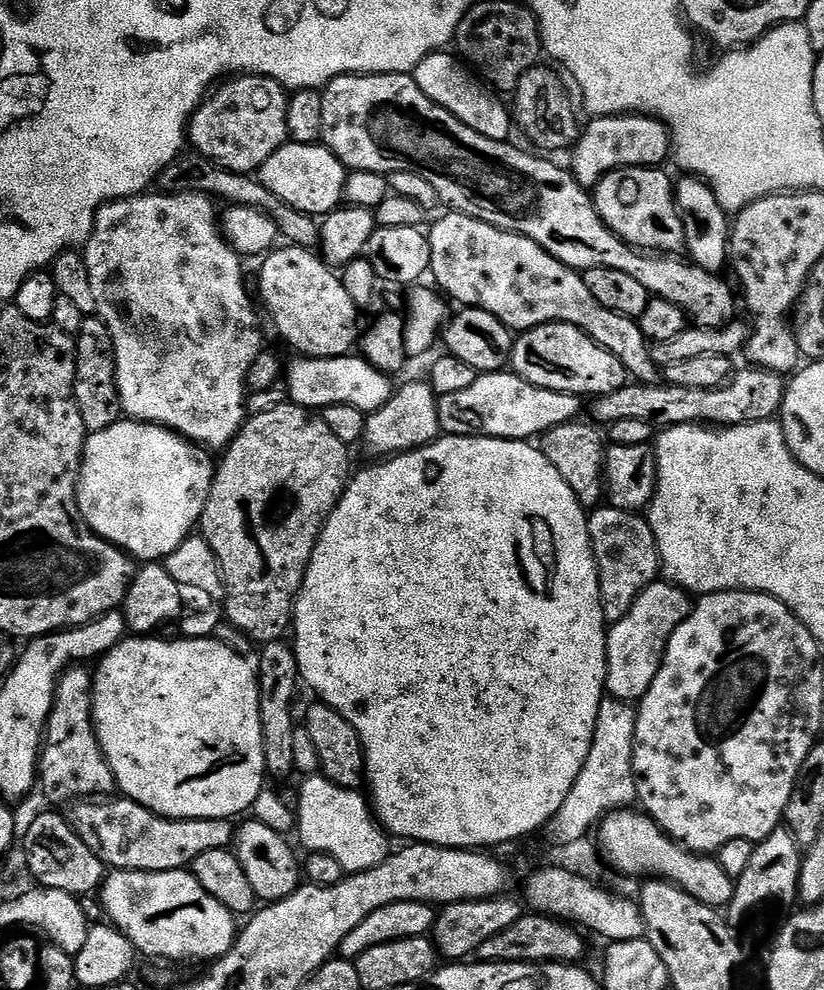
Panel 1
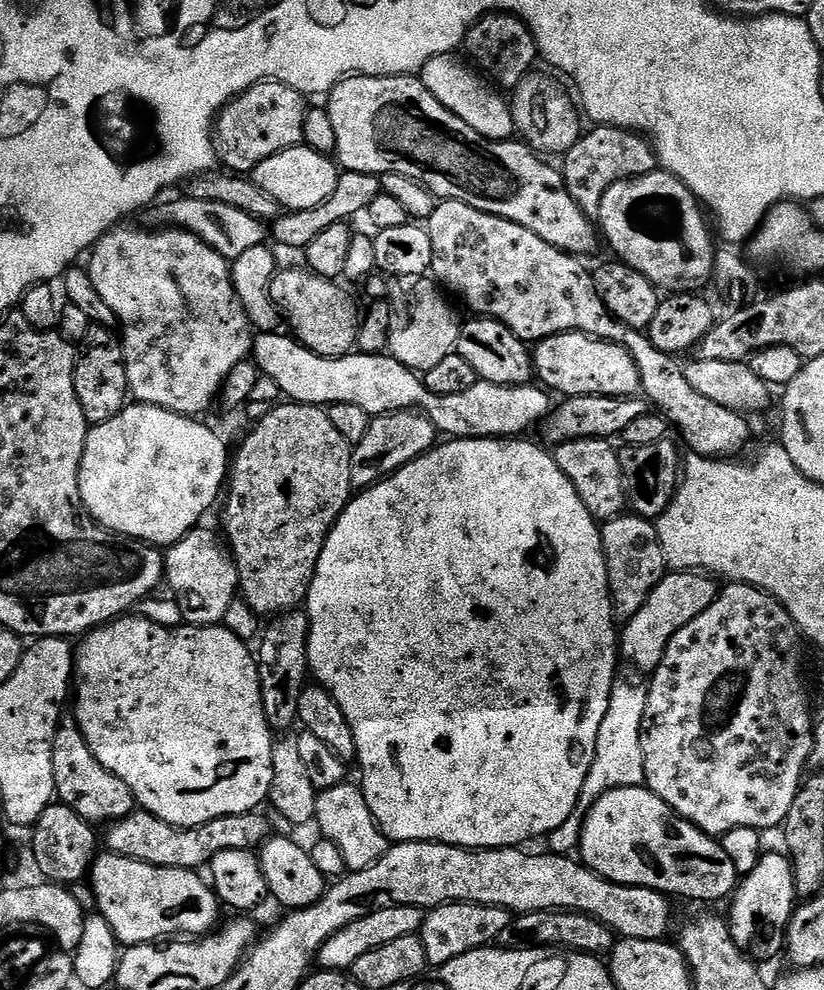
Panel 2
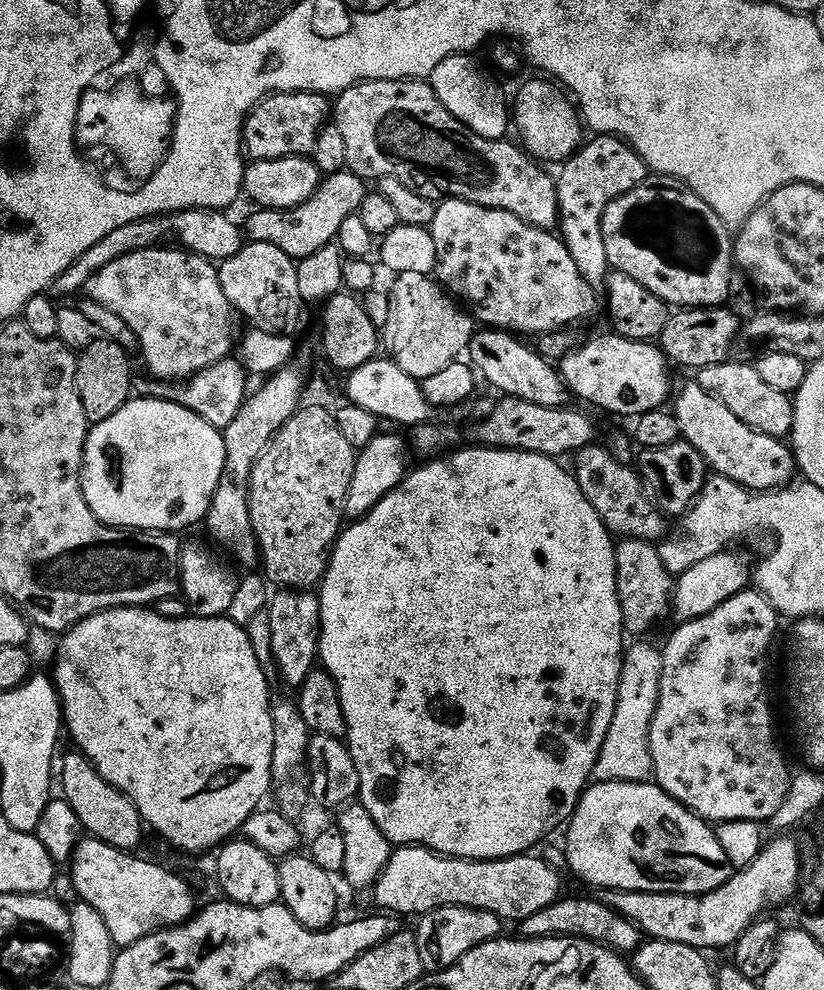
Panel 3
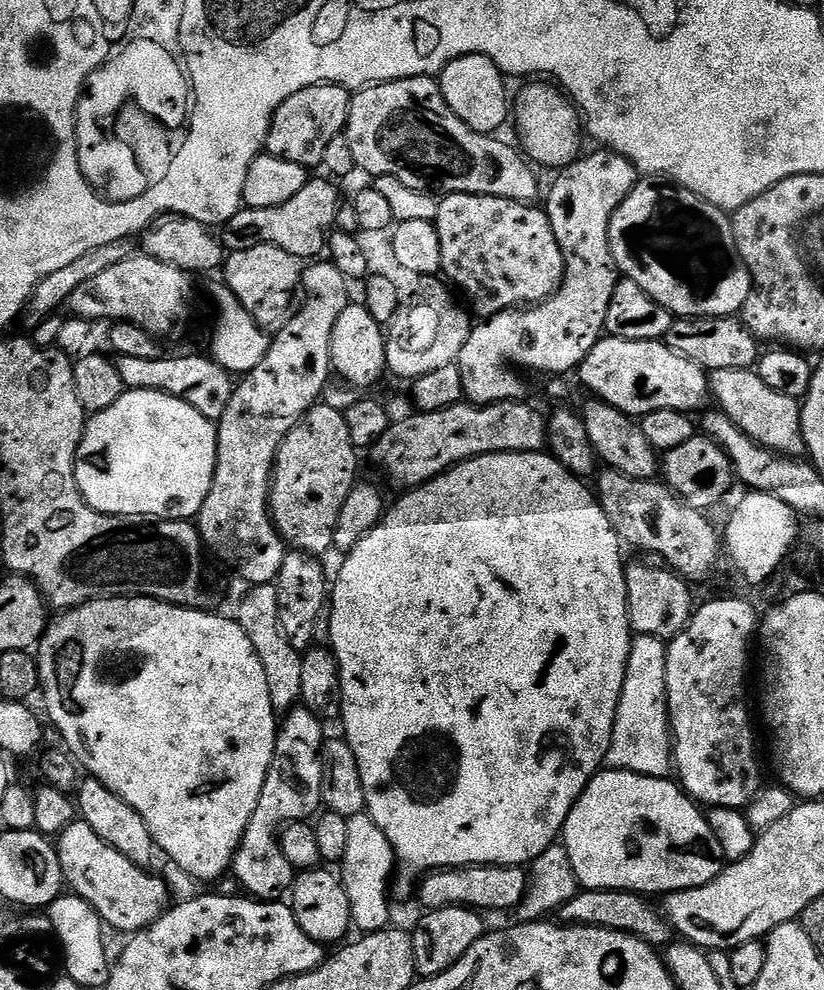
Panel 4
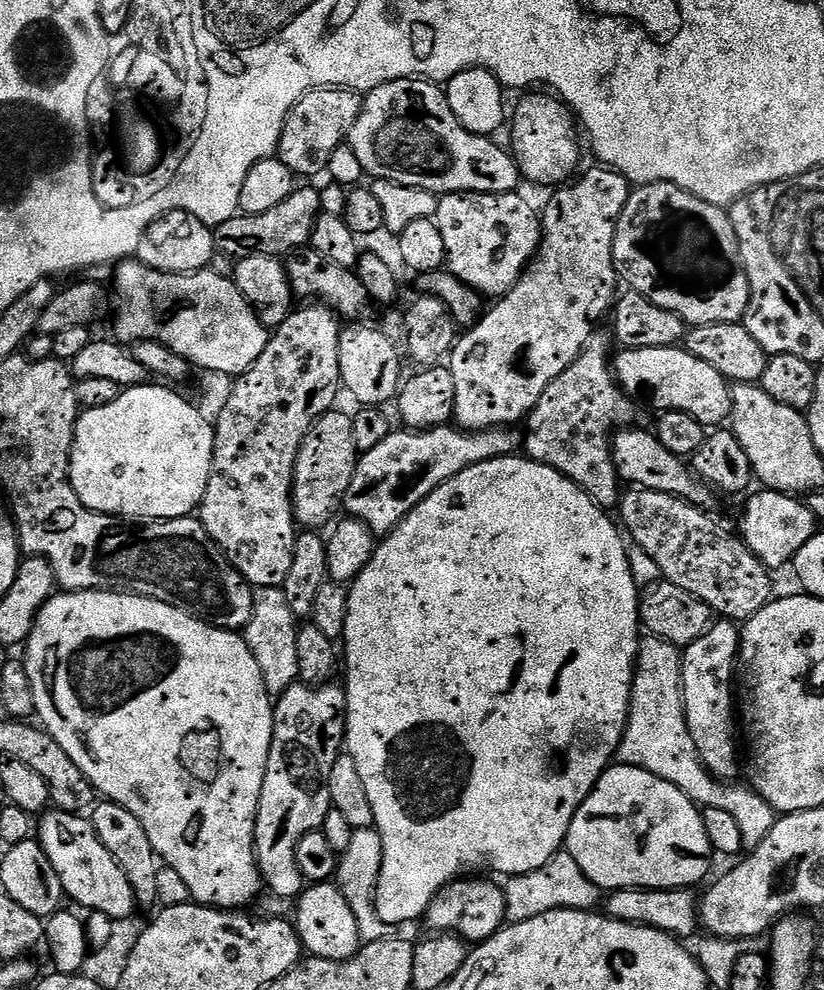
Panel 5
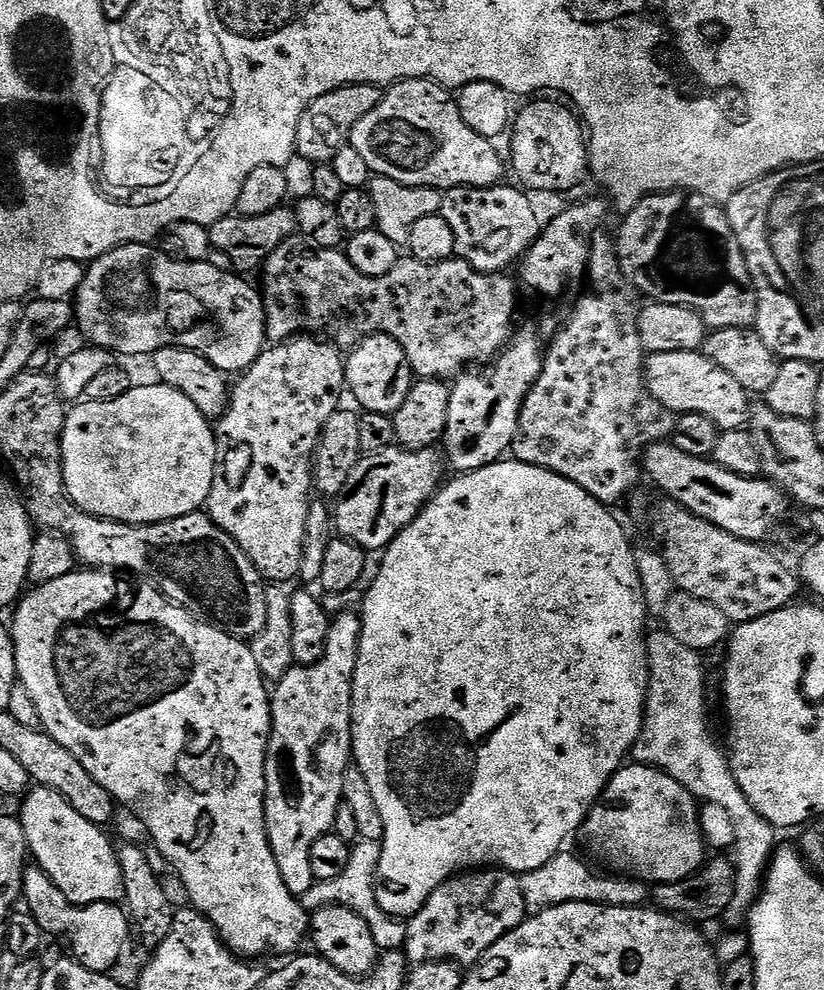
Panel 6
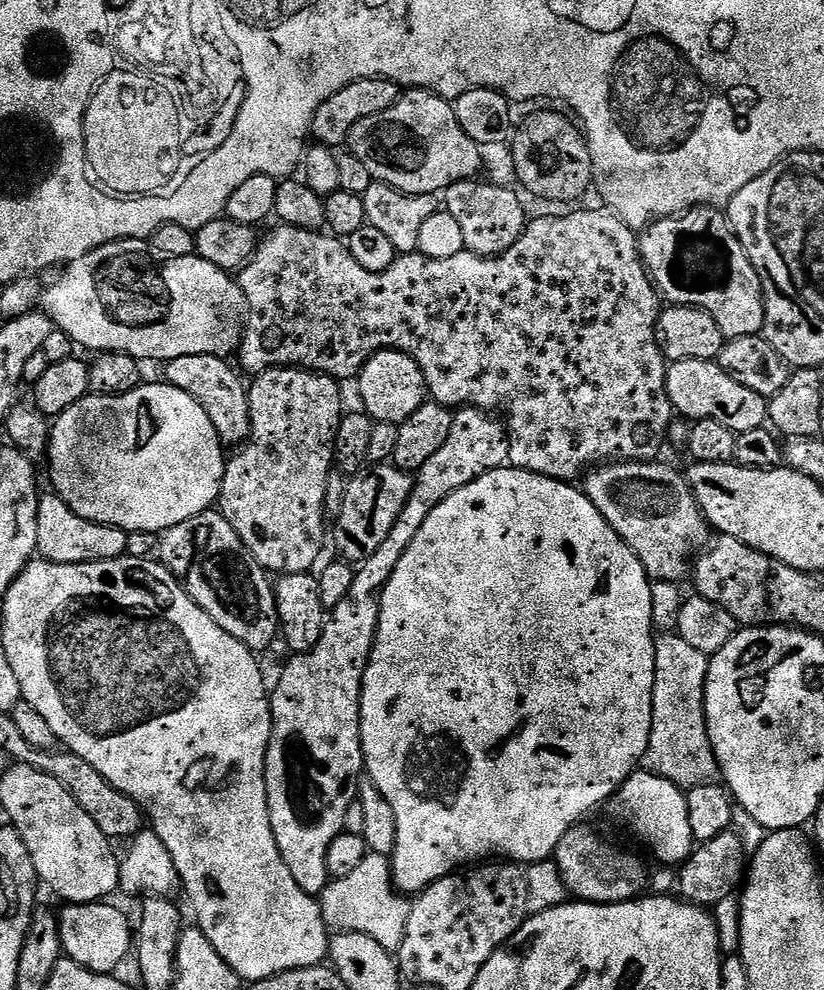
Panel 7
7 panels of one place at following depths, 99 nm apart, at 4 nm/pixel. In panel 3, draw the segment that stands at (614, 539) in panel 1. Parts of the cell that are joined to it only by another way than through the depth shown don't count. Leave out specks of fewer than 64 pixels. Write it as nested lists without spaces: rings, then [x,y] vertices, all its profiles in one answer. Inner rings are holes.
[[[621,539],[616,545],[616,581],[618,582],[618,602],[622,606],[624,632],[648,632],[660,619],[669,615],[672,606],[674,577],[666,570],[660,557],[659,547],[651,540]]]

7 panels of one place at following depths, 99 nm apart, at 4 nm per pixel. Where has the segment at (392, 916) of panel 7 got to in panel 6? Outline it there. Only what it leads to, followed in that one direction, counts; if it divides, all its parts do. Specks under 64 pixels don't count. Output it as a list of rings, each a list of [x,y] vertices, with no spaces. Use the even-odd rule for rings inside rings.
[[[360,840],[350,854],[350,866],[339,878],[322,880],[316,883],[307,894],[299,897],[300,905],[314,913],[329,904],[341,904],[344,908],[354,910],[370,926],[370,934],[374,934],[377,949],[396,948],[403,949],[404,939],[408,933],[407,927],[399,919],[387,916],[376,901],[376,886],[378,883],[378,869],[380,866],[381,845],[374,840]]]

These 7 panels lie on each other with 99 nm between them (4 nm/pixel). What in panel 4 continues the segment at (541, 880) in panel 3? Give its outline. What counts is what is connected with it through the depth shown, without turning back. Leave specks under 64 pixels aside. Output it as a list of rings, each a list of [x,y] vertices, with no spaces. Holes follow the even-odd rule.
[[[477,866],[474,868],[450,868],[437,870],[423,877],[424,885],[418,888],[420,900],[425,904],[425,909],[435,910],[437,908],[450,908],[453,906],[467,906],[473,910],[485,910],[489,908],[492,912],[504,912],[507,908],[516,910],[524,900],[525,892],[529,888],[529,873],[523,867],[497,868],[495,866]]]

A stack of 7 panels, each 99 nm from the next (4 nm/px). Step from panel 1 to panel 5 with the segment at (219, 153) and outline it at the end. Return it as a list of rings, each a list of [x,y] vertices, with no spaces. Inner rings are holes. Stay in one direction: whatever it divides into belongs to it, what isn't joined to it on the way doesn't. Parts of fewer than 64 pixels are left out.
[[[314,88],[307,92],[300,101],[288,112],[288,117],[282,130],[280,150],[278,158],[292,171],[297,178],[303,176],[316,176],[325,171],[331,160],[331,155],[338,150],[338,146],[347,141],[354,122],[358,122],[358,114],[364,105],[361,93],[354,92],[350,88]]]

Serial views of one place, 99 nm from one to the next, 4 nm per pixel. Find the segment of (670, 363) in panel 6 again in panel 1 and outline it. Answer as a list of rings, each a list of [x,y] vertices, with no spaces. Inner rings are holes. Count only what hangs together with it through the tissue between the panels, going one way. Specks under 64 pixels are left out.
[[[543,324],[528,332],[519,333],[510,348],[510,368],[517,376],[526,378],[526,382],[534,382],[534,386],[569,392],[581,398],[605,396],[624,387],[626,383],[626,373],[620,359],[610,354],[610,350],[595,344],[581,328],[569,324]]]

